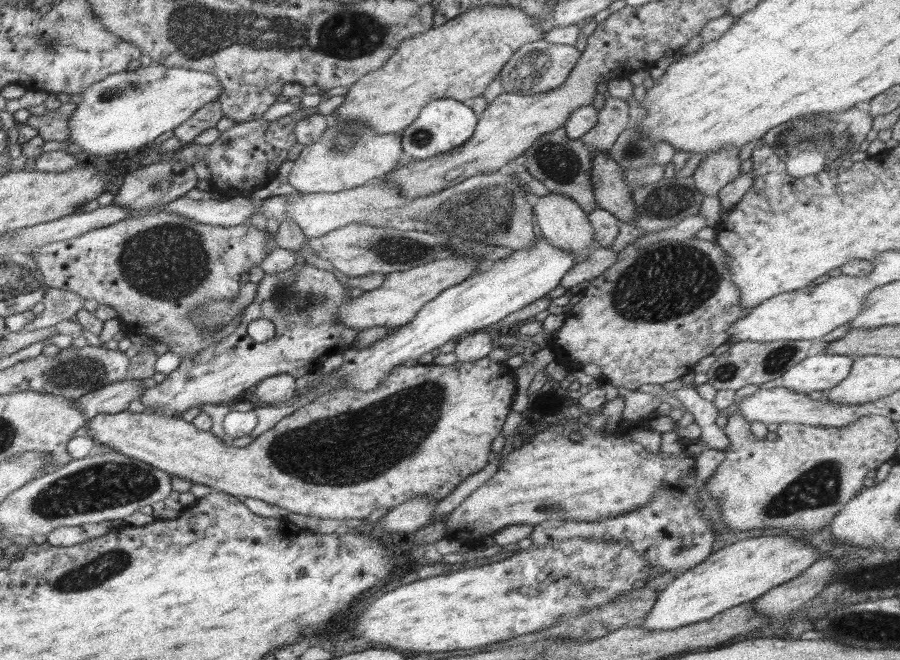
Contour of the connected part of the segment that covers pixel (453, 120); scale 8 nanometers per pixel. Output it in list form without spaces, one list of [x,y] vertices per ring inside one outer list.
[[[453,98],[431,100],[422,108],[417,119],[401,132],[401,147],[404,157],[426,160],[464,144],[474,134],[478,119],[479,117],[472,111],[470,103],[460,102]]]

